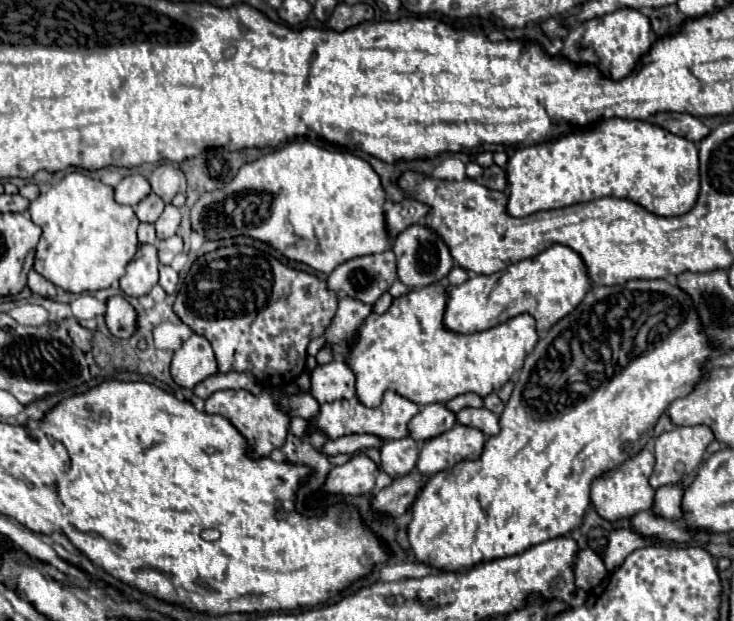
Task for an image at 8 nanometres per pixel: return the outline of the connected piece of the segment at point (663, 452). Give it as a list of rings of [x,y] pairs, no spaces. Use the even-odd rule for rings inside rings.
[[[694,425],[694,427],[674,427],[672,431],[666,431],[662,433],[658,439],[656,439],[656,467],[654,467],[654,473],[650,475],[650,485],[654,489],[658,487],[664,487],[664,485],[676,485],[676,481],[682,479],[682,475],[690,475],[698,469],[698,465],[702,463],[702,457],[704,457],[704,451],[706,447],[714,441],[714,433],[706,427],[706,425]],[[676,465],[682,465],[684,471],[682,475],[678,475],[678,469]]]

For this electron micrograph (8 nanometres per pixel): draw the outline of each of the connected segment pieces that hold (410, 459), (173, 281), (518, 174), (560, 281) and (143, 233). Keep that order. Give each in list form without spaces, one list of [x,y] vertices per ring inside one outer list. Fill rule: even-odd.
[[[412,437],[386,441],[380,449],[380,469],[392,479],[408,475],[416,467],[418,455],[420,455],[418,443]]]
[[[160,267],[160,281],[158,281],[160,285],[162,285],[162,289],[166,291],[166,293],[174,293],[174,289],[176,289],[176,285],[178,285],[178,273],[172,269],[172,267]]]
[[[618,117],[574,129],[546,143],[516,149],[508,159],[506,175],[506,211],[513,217],[572,206],[591,201],[592,197],[618,197],[638,203],[654,215],[670,218],[689,212],[700,191],[698,151],[692,141],[648,121]]]
[[[552,245],[538,257],[508,265],[504,271],[472,275],[462,285],[448,285],[444,327],[454,333],[476,333],[506,323],[520,313],[530,313],[536,319],[538,331],[546,331],[568,311],[576,309],[590,287],[582,257],[566,245]]]
[[[140,223],[140,227],[138,227],[138,241],[140,241],[140,243],[156,243],[154,225],[150,225],[150,223]]]

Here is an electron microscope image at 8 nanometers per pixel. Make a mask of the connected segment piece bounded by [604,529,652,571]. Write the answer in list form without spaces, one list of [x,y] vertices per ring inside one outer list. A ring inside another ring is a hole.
[[[616,529],[610,533],[610,539],[608,539],[608,549],[606,549],[606,555],[604,555],[604,565],[608,571],[614,571],[622,565],[622,561],[636,549],[640,547],[646,547],[646,545],[652,545],[652,541],[640,537],[638,533],[634,531],[628,531],[628,529]]]

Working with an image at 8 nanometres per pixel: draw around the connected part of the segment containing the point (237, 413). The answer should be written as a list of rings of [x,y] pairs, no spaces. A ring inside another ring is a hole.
[[[264,389],[264,393],[260,395],[252,395],[248,391],[216,391],[204,401],[204,411],[226,417],[248,441],[246,455],[258,459],[258,457],[266,457],[272,449],[280,449],[288,435],[290,417],[276,407],[276,399],[278,393],[274,389]]]

